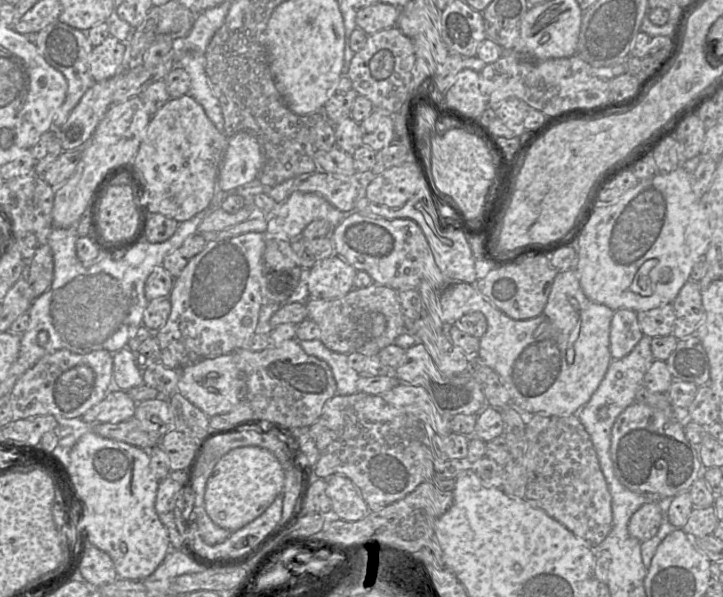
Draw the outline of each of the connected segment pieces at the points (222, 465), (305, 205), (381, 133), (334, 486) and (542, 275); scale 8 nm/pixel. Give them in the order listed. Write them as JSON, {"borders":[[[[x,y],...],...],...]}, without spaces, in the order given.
{"borders":[[[[258,446],[239,447],[223,455],[207,480],[205,510],[218,526],[236,531],[260,516],[284,486],[284,471],[278,459]]],[[[295,191],[284,202],[269,211],[267,215],[272,219],[264,234],[266,241],[272,239],[293,241],[300,238],[305,227],[314,220],[324,219],[335,227],[349,214],[334,208],[318,195]]],[[[375,110],[359,124],[364,146],[380,151],[396,141],[394,118],[387,113]]],[[[332,474],[324,478],[327,483],[326,494],[332,503],[332,510],[345,521],[363,519],[369,508],[360,489],[345,475]]],[[[575,245],[562,248],[548,256],[527,257],[512,266],[505,265],[489,271],[477,280],[475,286],[481,294],[499,311],[514,320],[529,320],[544,310],[551,285],[561,271],[574,270],[578,261]]]]}

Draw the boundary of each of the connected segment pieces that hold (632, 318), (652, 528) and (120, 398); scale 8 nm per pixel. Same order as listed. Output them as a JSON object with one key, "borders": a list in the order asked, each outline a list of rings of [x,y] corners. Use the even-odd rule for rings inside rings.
{"borders":[[[[614,311],[610,325],[610,353],[614,360],[628,355],[643,336],[635,311]]],[[[660,502],[645,503],[631,516],[629,534],[639,542],[645,542],[658,533],[662,519]]],[[[114,390],[101,402],[90,408],[82,419],[87,424],[119,423],[134,416],[137,402],[127,392]]]]}

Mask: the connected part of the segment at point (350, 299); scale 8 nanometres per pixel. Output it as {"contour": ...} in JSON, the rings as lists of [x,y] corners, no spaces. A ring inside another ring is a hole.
{"contour":[[[378,284],[361,289],[353,289],[345,296],[334,300],[306,299],[308,319],[320,329],[319,339],[329,350],[339,354],[361,353],[367,357],[377,355],[383,348],[394,344],[396,338],[405,331],[405,321],[399,301],[398,291]]]}

